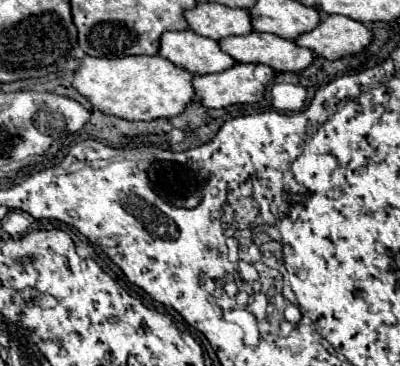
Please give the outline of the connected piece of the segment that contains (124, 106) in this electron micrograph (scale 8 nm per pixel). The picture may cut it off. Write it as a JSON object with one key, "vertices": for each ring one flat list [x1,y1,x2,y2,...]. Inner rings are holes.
{"vertices":[[160,55,116,59,84,57,74,75,74,87,80,95,90,99,96,109,108,115,116,115,128,121,152,121,160,117,176,117,190,105,194,99,192,79,194,73,174,65]]}

